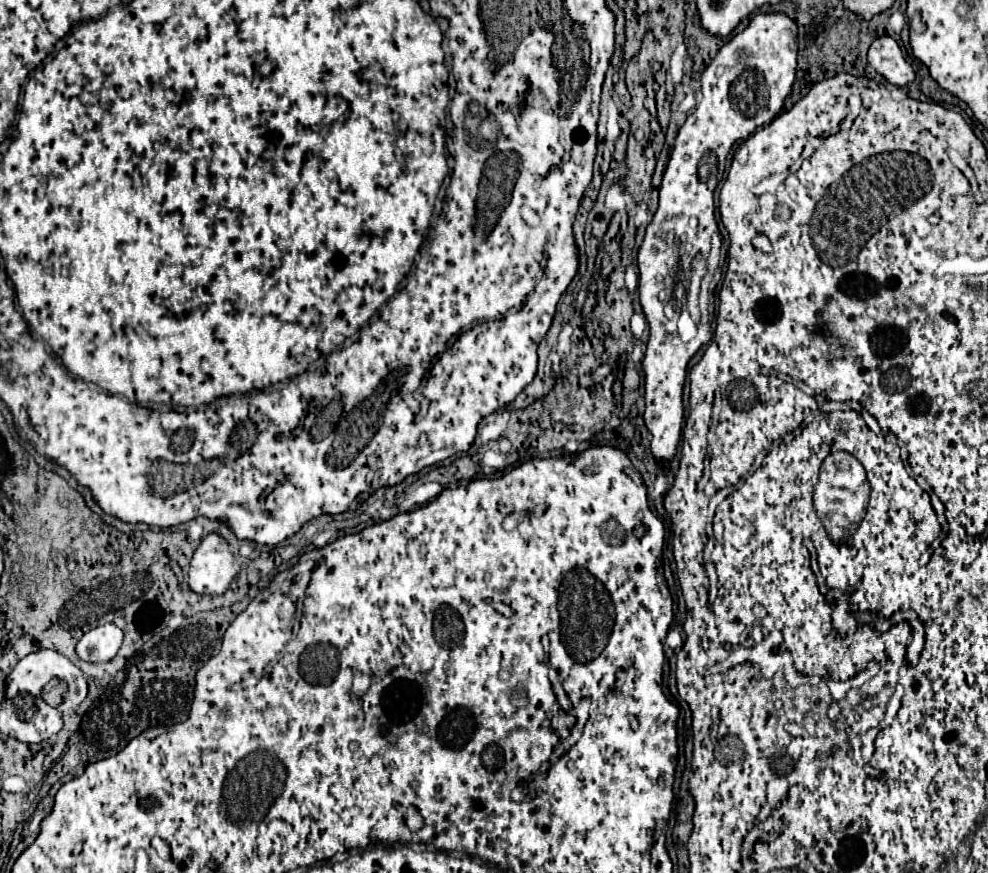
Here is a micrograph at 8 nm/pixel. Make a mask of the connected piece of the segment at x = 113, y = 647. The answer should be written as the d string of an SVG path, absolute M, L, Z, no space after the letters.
M100 625L88 631L76 645L76 653L80 659L90 663L106 663L110 661L122 645L122 631L116 625Z

